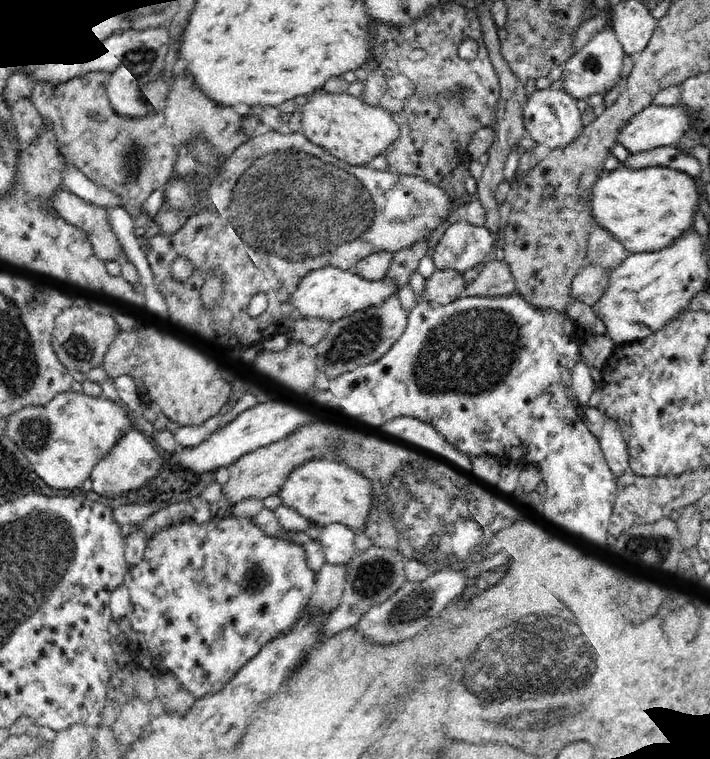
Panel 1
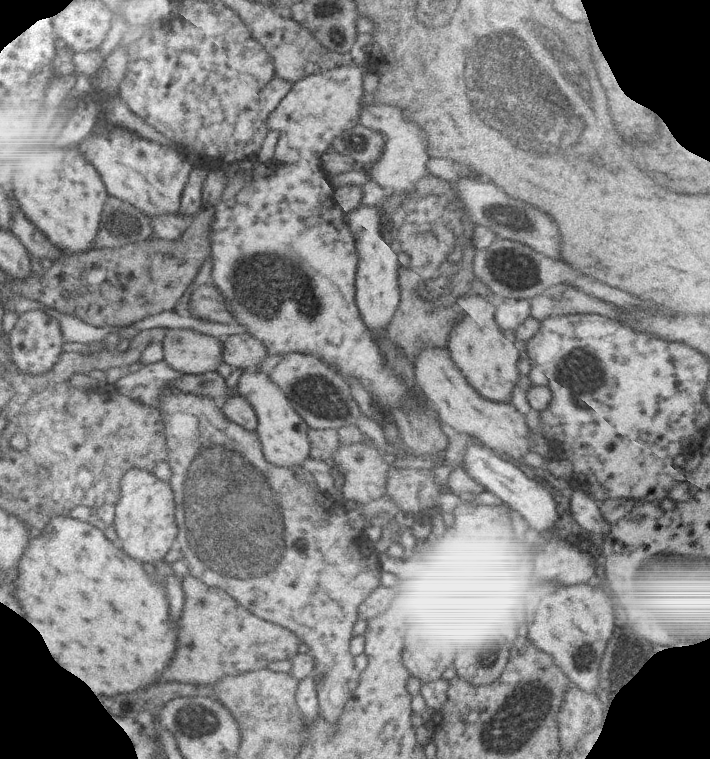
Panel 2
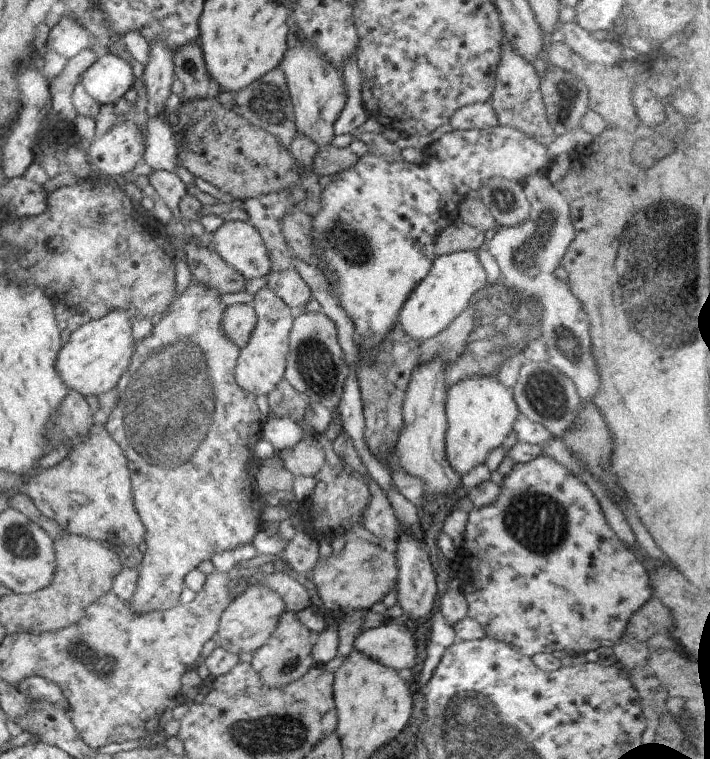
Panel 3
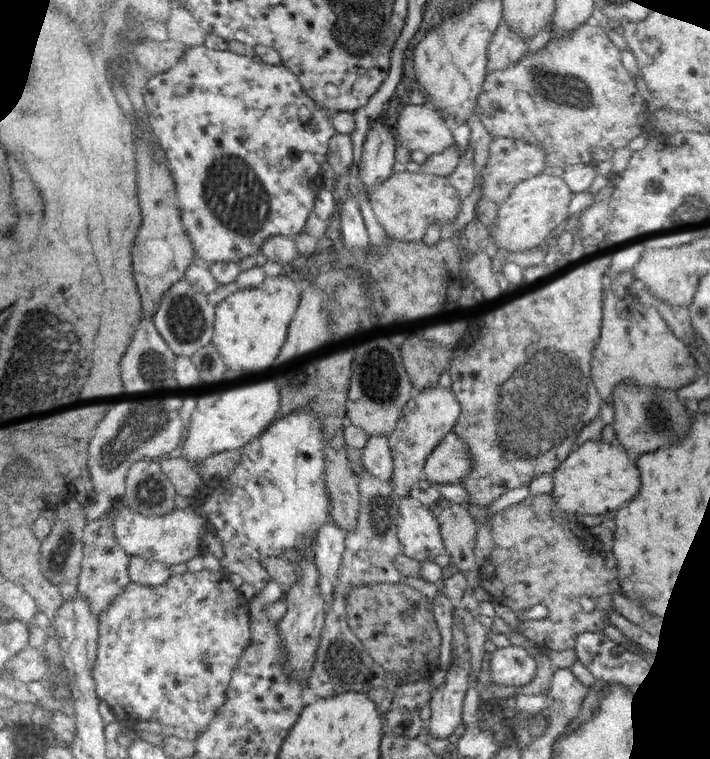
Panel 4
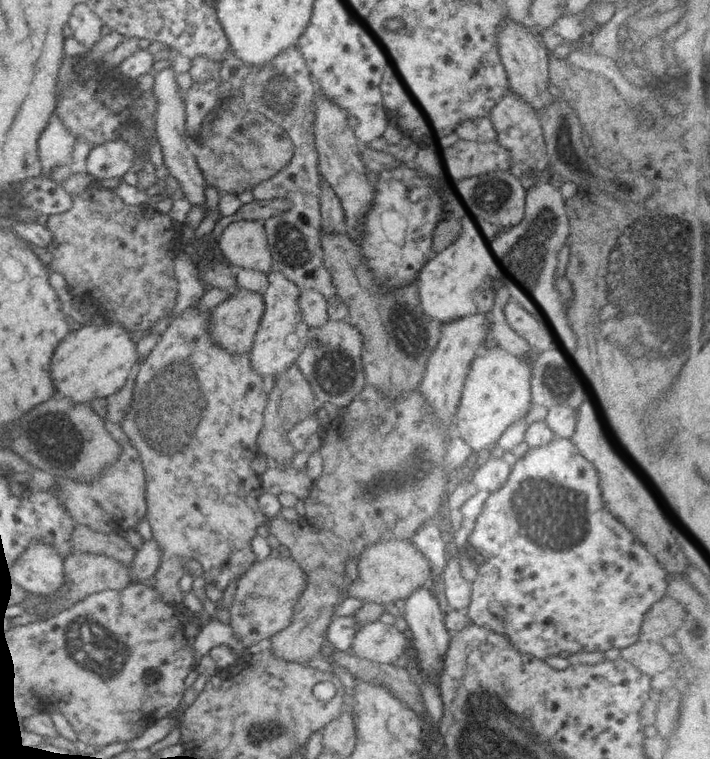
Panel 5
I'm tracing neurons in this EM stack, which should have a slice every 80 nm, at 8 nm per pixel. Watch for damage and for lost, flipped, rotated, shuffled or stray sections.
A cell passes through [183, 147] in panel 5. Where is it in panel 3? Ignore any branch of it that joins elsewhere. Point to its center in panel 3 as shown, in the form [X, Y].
[158, 76]

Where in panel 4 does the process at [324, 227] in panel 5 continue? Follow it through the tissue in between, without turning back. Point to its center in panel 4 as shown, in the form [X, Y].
[330, 544]

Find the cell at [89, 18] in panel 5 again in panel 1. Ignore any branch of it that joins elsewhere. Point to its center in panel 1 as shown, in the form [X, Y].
[633, 23]

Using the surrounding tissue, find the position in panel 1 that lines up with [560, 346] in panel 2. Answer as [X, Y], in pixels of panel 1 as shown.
[286, 575]

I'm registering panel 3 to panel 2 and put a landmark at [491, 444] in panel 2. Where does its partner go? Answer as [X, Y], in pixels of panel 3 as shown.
[421, 504]

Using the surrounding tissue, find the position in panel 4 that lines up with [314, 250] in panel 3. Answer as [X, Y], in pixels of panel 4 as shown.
[347, 501]

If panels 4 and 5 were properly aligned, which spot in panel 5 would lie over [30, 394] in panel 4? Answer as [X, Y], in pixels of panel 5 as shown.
[656, 274]

